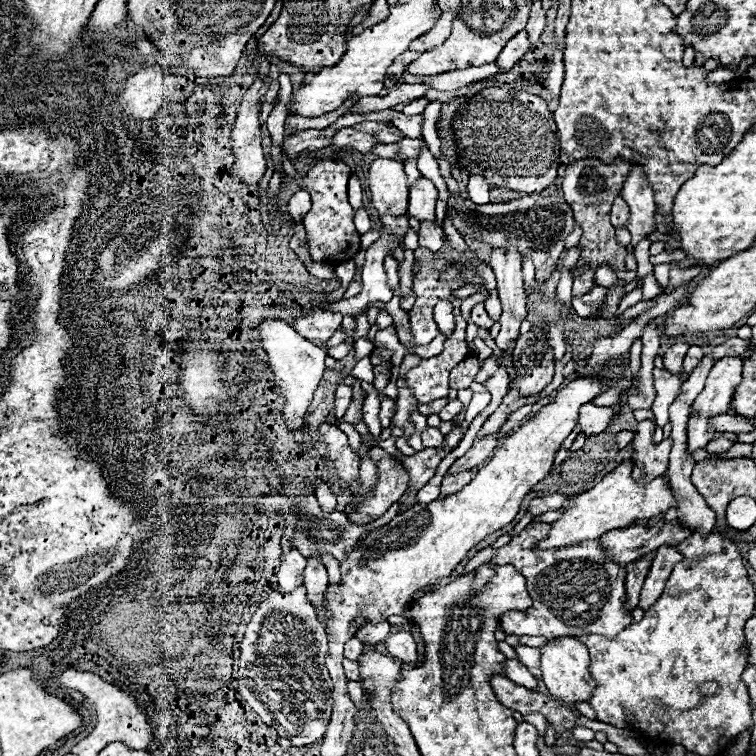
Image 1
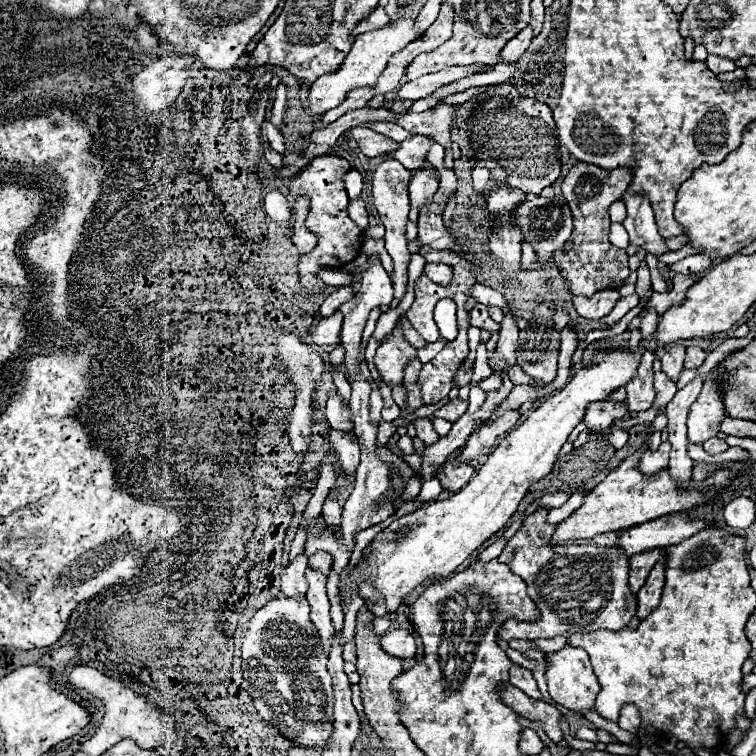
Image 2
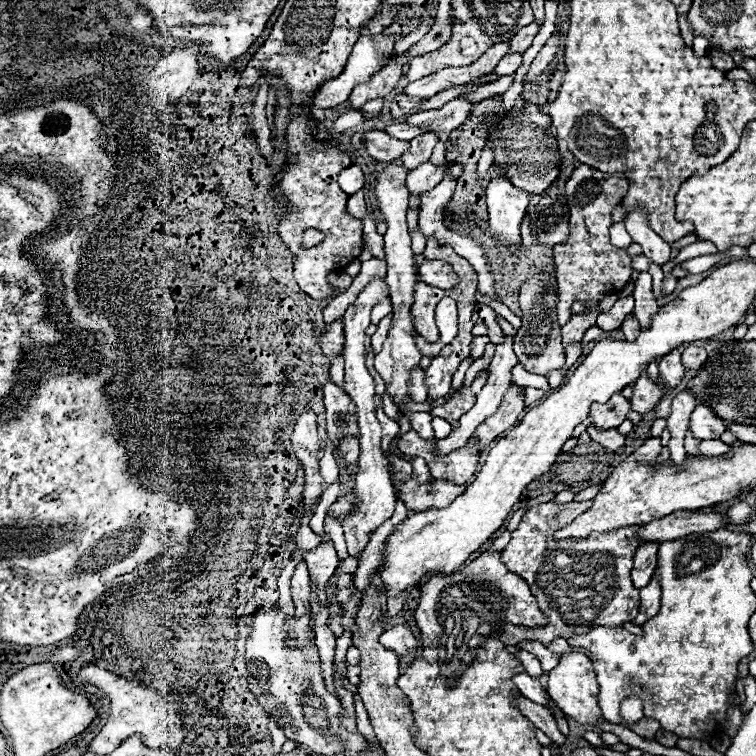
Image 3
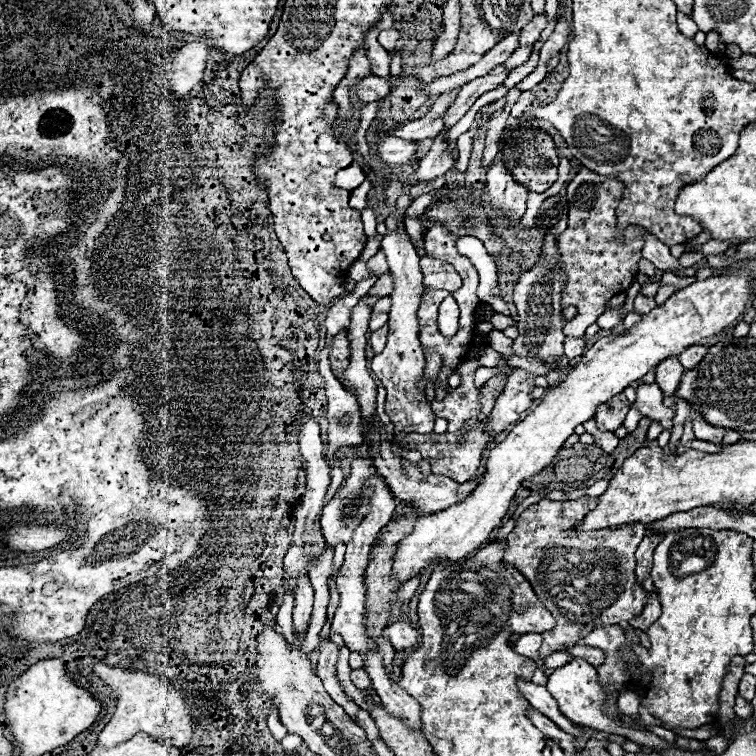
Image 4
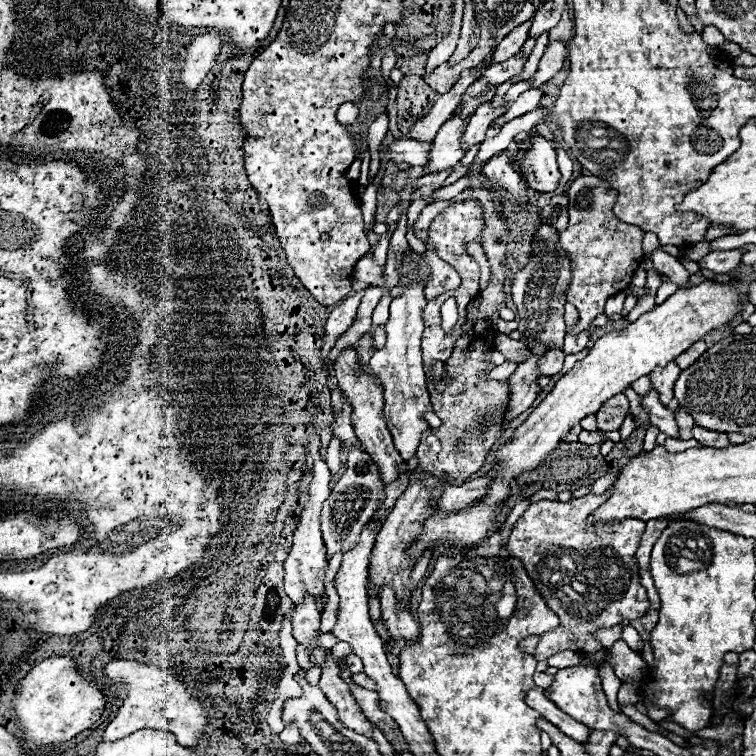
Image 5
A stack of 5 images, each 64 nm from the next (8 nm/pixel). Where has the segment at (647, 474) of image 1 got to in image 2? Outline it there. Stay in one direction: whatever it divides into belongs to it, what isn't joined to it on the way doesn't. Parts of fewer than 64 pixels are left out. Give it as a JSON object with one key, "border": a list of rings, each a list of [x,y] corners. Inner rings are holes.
{"border":[[[658,450],[658,452],[646,452],[640,460],[640,470],[644,474],[656,474],[660,470],[668,468],[668,450]]]}

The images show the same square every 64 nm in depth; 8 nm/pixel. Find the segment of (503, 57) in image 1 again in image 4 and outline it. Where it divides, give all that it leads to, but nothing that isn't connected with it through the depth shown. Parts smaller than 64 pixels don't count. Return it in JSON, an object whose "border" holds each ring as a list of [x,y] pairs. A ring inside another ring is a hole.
{"border":[[[536,14],[534,20],[522,28],[522,36],[520,36],[520,46],[522,44],[534,44],[540,38],[540,32],[546,28],[548,20],[546,14]]]}

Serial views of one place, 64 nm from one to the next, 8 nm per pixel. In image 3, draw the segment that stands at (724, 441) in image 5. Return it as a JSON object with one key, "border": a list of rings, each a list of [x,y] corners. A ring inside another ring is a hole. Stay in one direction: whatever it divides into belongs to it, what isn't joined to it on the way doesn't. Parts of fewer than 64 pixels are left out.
{"border":[[[698,404],[690,416],[690,430],[698,440],[718,440],[726,432],[726,424],[706,404]]]}

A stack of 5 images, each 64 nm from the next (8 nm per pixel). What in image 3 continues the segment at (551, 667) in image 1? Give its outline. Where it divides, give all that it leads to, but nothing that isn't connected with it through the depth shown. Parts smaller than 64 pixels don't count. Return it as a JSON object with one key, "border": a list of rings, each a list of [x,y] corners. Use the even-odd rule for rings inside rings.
{"border":[[[562,654],[562,660],[554,670],[548,674],[548,686],[546,686],[548,696],[558,704],[558,708],[572,720],[580,724],[592,724],[596,726],[602,722],[602,714],[598,708],[598,682],[596,682],[596,672],[592,668],[592,662],[584,654]]]}

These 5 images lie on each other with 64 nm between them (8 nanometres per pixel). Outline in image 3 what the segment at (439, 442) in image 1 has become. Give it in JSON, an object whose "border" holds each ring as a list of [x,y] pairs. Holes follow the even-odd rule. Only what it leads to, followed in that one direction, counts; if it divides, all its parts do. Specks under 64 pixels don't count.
{"border":[[[398,412],[396,418],[406,416],[410,420],[412,430],[416,430],[424,440],[432,440],[434,438],[434,430],[432,430],[432,416],[430,412]]]}

